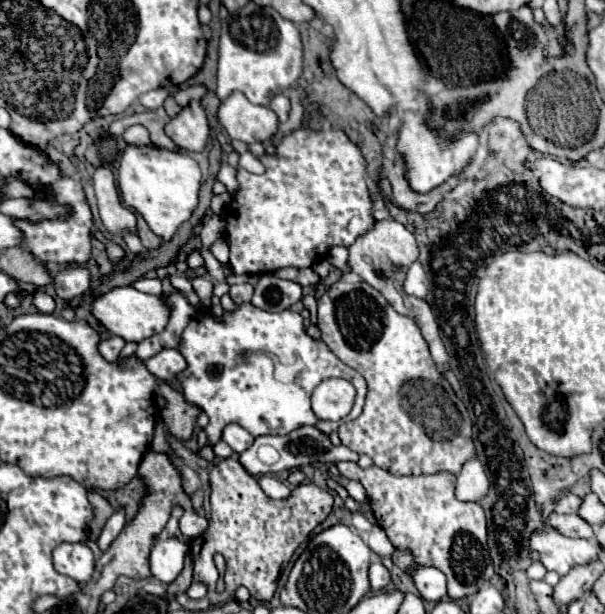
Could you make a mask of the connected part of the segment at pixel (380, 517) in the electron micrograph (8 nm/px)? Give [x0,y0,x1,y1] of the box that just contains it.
[338,462,494,598]

